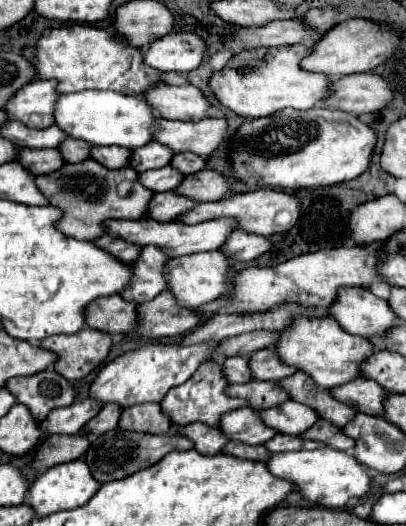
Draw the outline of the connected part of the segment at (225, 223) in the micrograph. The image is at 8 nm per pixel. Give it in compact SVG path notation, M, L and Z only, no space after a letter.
M142 218L142 220L118 220L118 222L106 222L106 232L108 234L118 234L118 238L126 238L126 242L134 242L138 246L162 246L170 258L176 256L186 256L186 254L196 254L196 252L208 252L208 250L218 250L228 234L236 230L234 220L230 218L218 218L218 220L208 220L200 222L194 226L182 224L182 222L156 222L152 218Z

